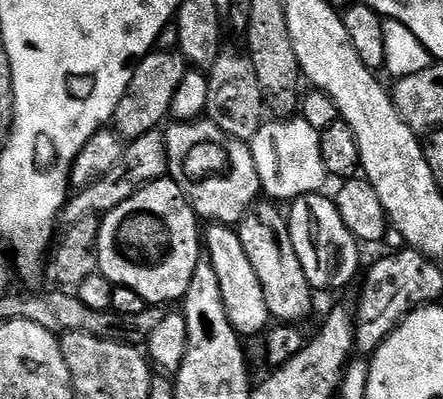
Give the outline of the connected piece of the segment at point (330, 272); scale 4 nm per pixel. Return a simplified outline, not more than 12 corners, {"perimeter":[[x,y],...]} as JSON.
{"perimeter":[[322,192],[289,209],[315,291],[349,284],[361,249]]}

